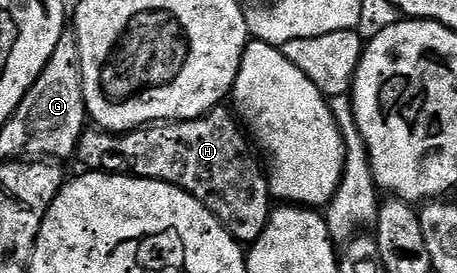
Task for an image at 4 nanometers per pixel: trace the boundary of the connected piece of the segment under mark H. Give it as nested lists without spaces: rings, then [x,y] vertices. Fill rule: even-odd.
[[[214,109],[197,119],[162,121],[124,133],[86,129],[81,132],[75,155],[76,158],[81,158],[81,163],[85,166],[82,168],[89,171],[128,172],[138,179],[155,178],[163,183],[170,183],[172,187],[182,187],[189,195],[195,196],[204,207],[211,209],[213,214],[228,227],[238,243],[252,245],[257,242],[263,229],[267,229],[267,221],[271,214],[269,176],[258,148],[251,142],[250,136],[236,114],[232,110],[221,110]]]

